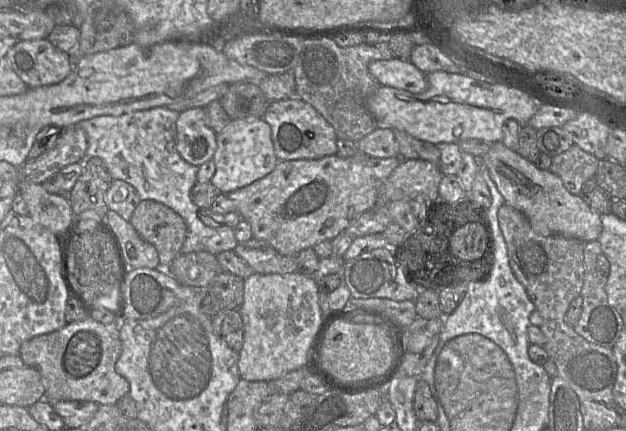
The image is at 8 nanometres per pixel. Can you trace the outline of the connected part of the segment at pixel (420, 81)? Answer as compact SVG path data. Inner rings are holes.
M393 57L389 60L372 61L369 73L383 86L422 93L428 87L426 74L409 60Z

